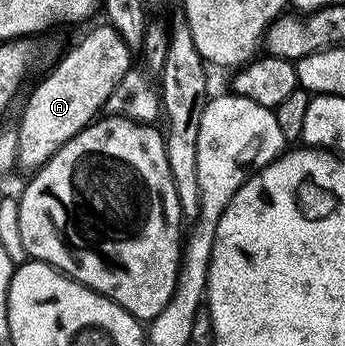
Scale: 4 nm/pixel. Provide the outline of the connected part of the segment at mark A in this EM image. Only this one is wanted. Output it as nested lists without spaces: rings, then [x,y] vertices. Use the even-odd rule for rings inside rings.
[[[111,26],[103,27],[94,29],[77,48],[70,49],[61,58],[60,65],[29,98],[16,132],[16,162],[28,174],[42,171],[75,136],[92,127],[97,117],[105,111],[116,87],[124,81],[128,72],[133,71],[133,49]]]

